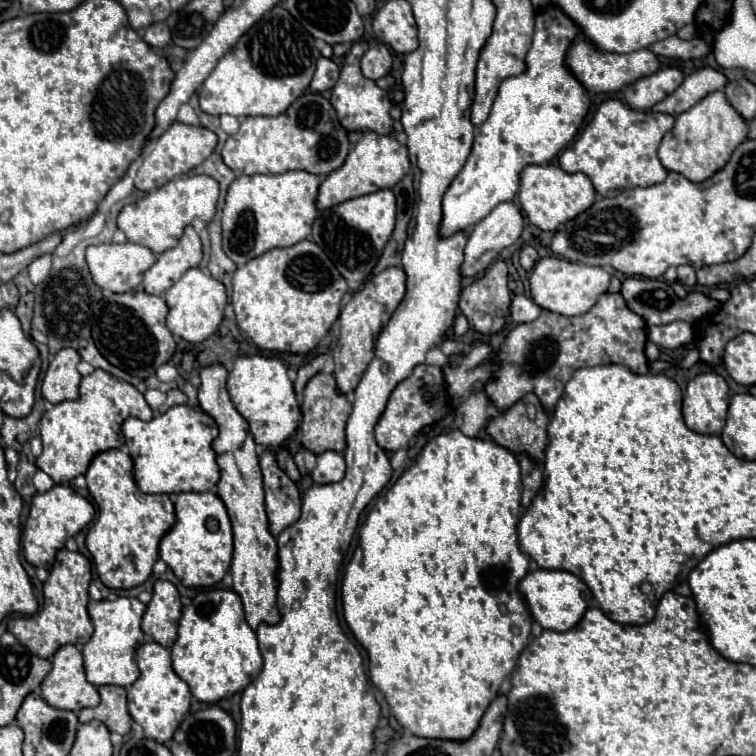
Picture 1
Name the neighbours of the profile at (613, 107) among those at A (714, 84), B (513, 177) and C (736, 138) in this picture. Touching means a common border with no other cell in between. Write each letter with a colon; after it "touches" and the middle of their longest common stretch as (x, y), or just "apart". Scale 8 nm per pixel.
A: touches (663, 112)
B: touches (572, 140)
C: touches (659, 145)

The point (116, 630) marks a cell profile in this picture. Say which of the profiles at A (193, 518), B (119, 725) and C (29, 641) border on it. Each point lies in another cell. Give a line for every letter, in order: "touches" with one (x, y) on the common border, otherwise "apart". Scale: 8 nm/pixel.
A: apart
B: touches (112, 684)
C: touches (91, 622)

